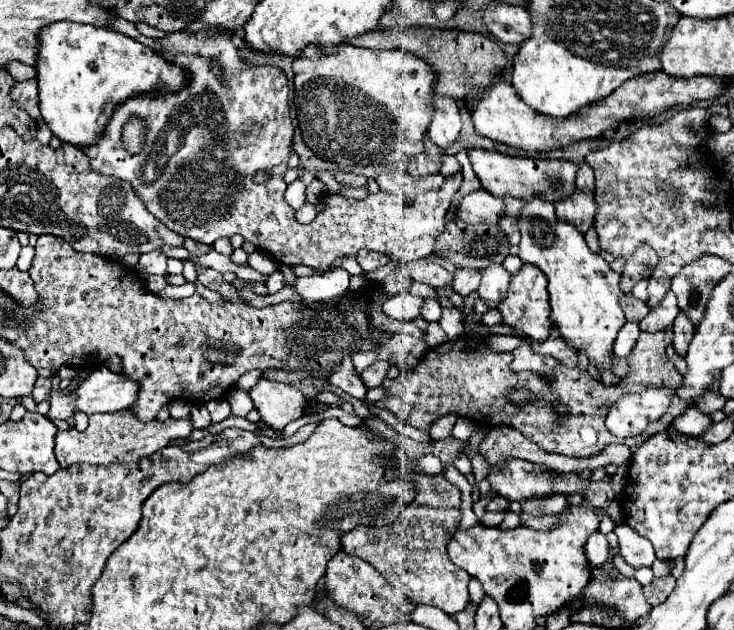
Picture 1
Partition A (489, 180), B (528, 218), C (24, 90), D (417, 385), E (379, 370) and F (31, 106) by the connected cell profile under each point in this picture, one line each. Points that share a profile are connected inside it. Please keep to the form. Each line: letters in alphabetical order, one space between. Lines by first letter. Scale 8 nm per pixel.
A
B
C F
D
E

